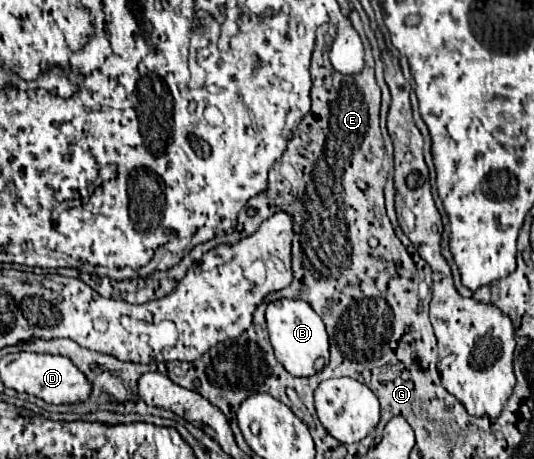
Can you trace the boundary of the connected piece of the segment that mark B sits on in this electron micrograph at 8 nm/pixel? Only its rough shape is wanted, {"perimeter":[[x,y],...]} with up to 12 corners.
{"perimeter":[[302,299],[266,307],[276,359],[294,377],[328,357],[322,317]]}

